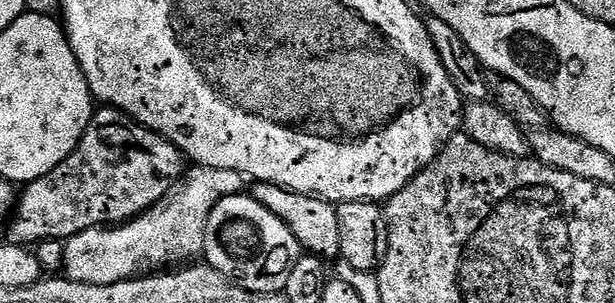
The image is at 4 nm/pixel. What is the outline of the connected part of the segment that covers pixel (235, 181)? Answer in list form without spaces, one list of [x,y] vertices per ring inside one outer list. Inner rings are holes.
[[[192,166],[190,170],[175,181],[160,201],[140,215],[111,228],[84,229],[66,240],[62,246],[64,278],[93,286],[109,286],[134,278],[147,265],[198,256],[204,250],[206,221],[215,203],[242,192],[245,179],[241,173],[227,168]]]

